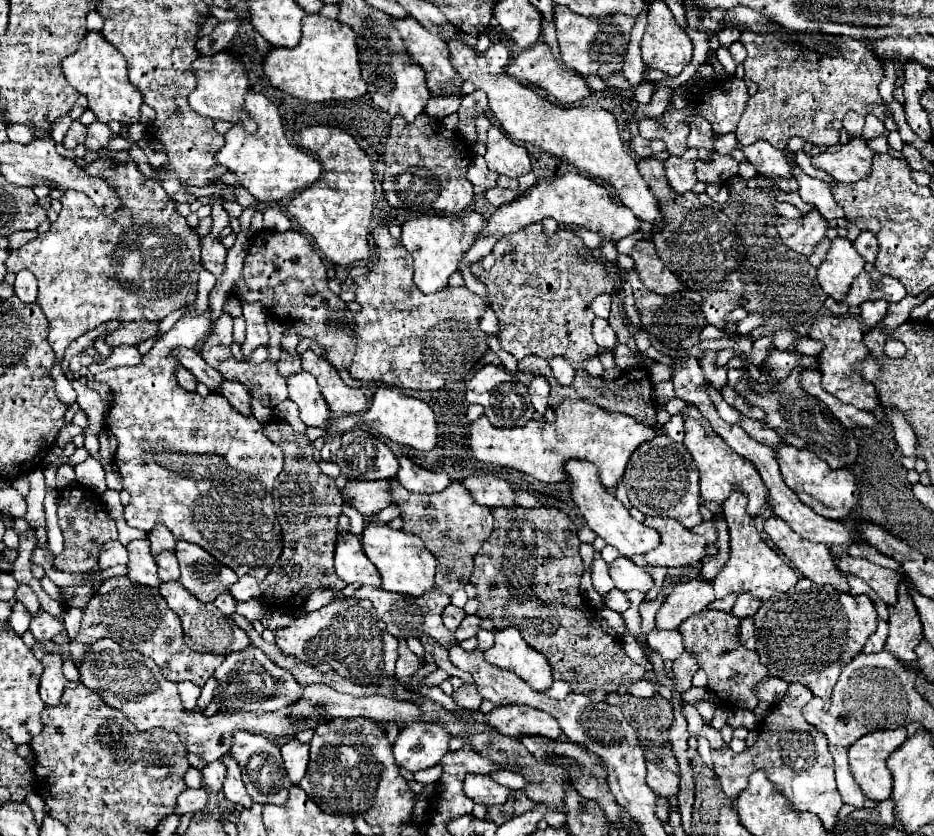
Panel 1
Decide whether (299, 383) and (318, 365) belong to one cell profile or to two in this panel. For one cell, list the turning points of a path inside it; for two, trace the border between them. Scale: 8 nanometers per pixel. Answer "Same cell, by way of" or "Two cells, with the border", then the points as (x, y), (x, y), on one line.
Two cells, with the border (302, 371), (309, 372), (316, 377), (318, 386), (322, 391), (322, 396), (326, 399), (334, 416)

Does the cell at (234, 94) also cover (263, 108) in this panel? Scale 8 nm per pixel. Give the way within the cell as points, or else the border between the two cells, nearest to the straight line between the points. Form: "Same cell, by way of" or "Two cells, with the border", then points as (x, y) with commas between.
Two cells, with the border (234, 124), (242, 123), (246, 132), (249, 133), (254, 133), (257, 130), (254, 116), (245, 109), (246, 92), (253, 88)

